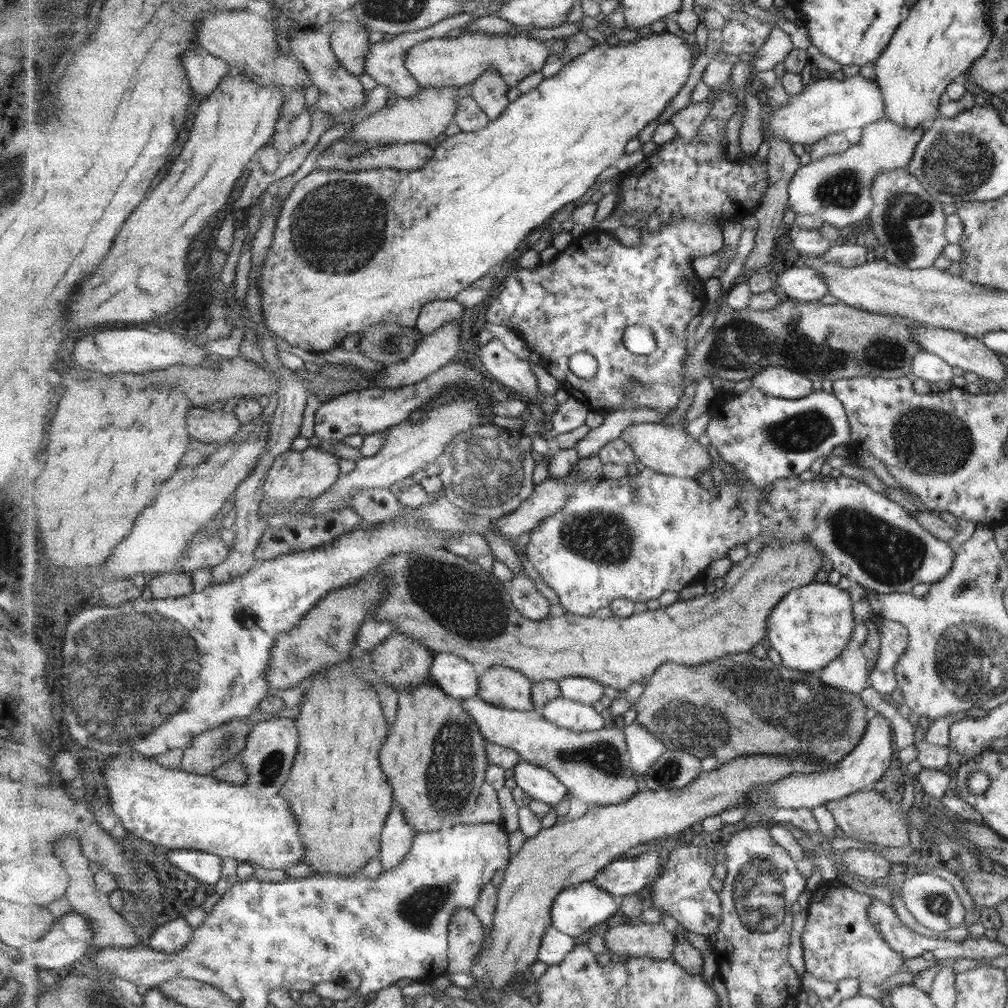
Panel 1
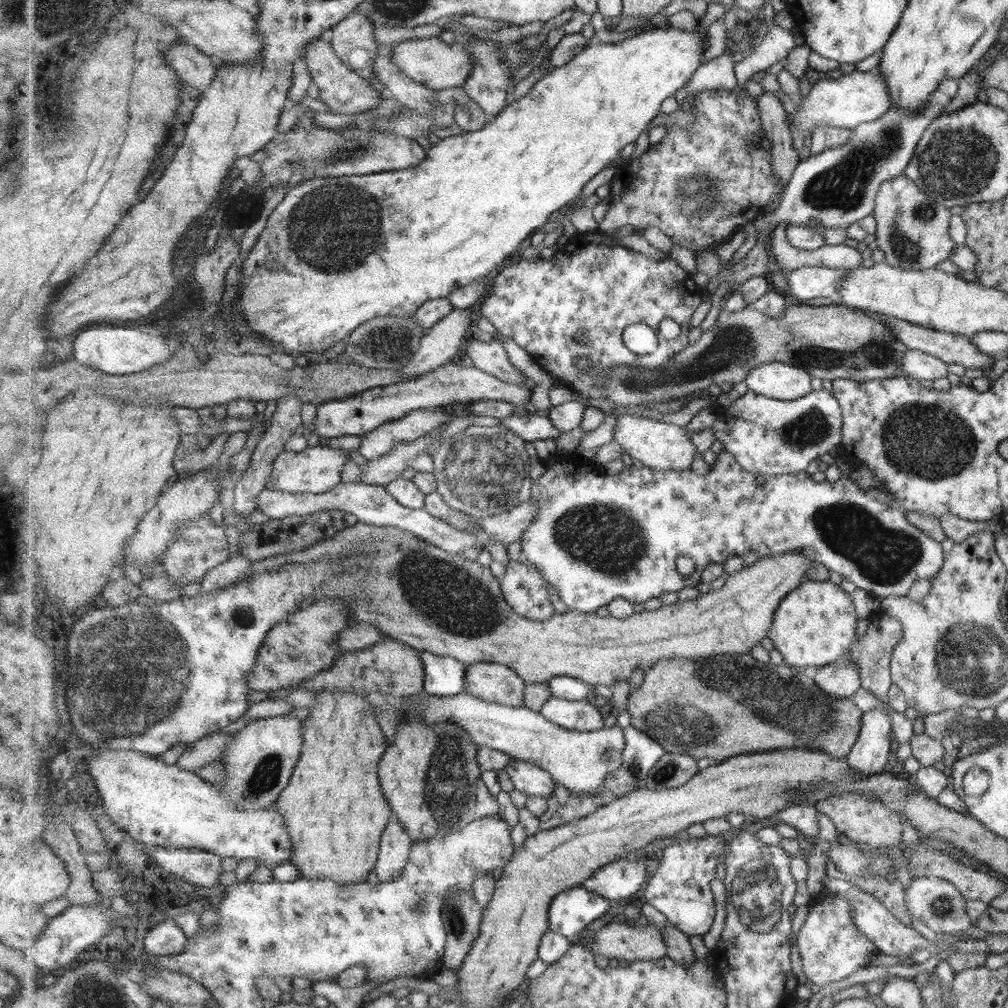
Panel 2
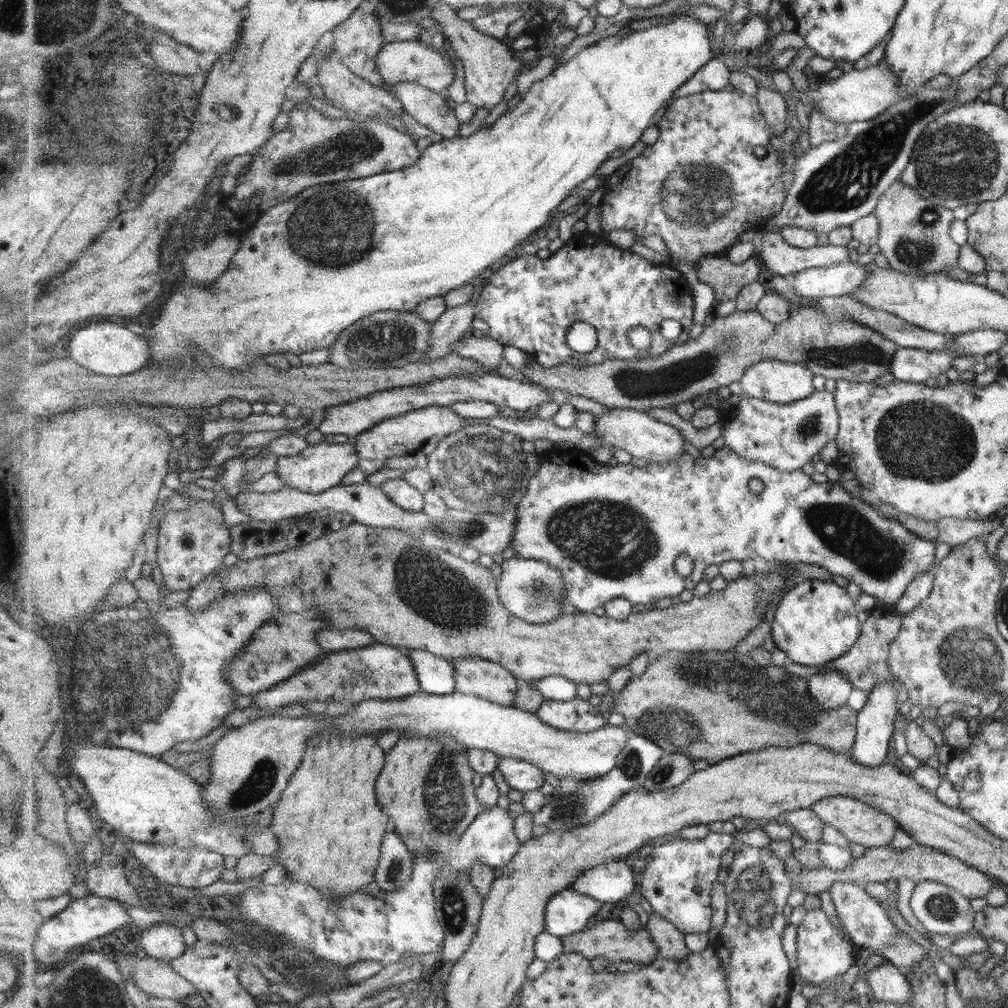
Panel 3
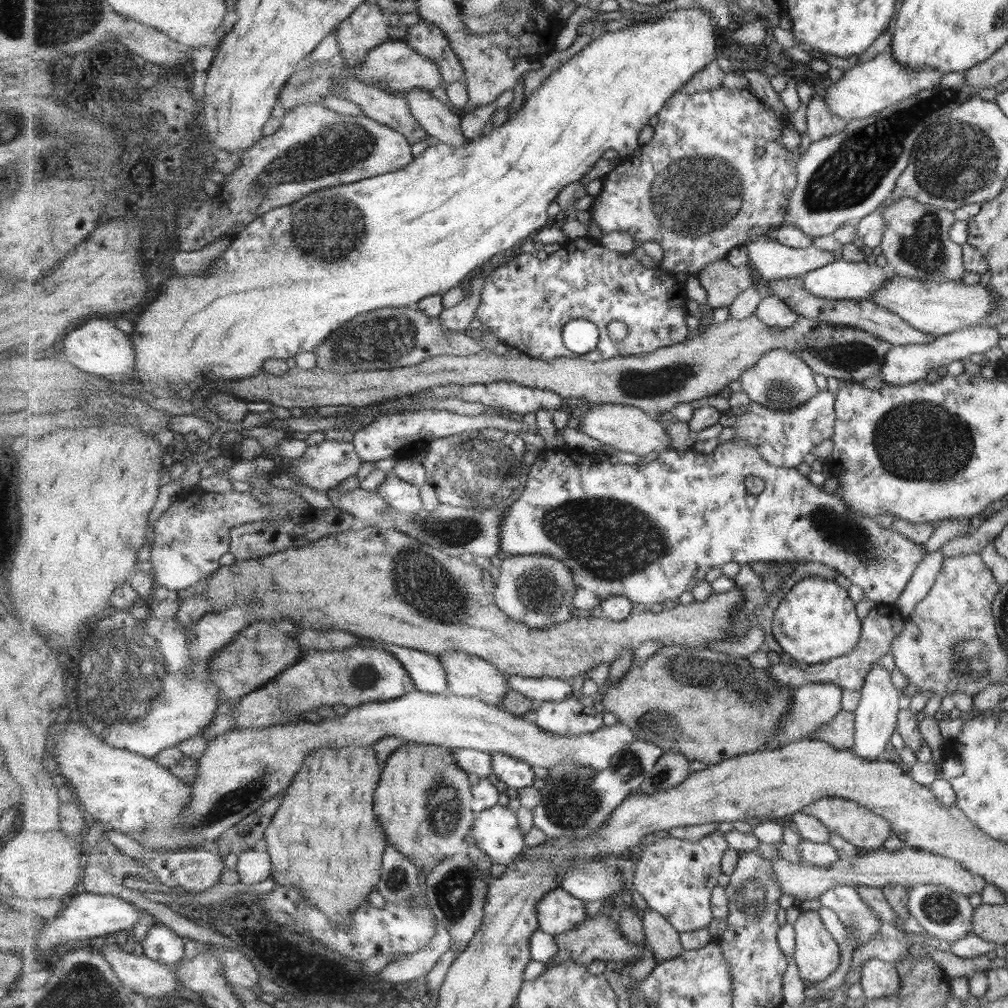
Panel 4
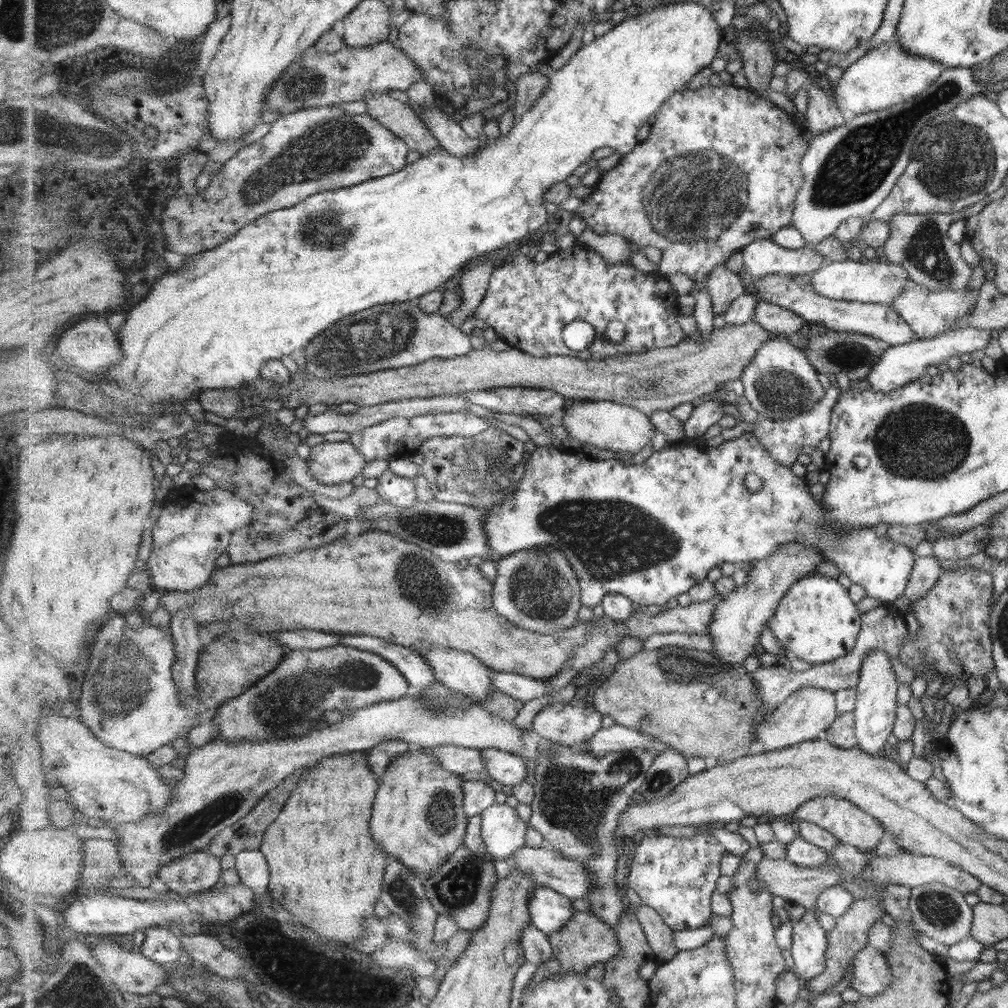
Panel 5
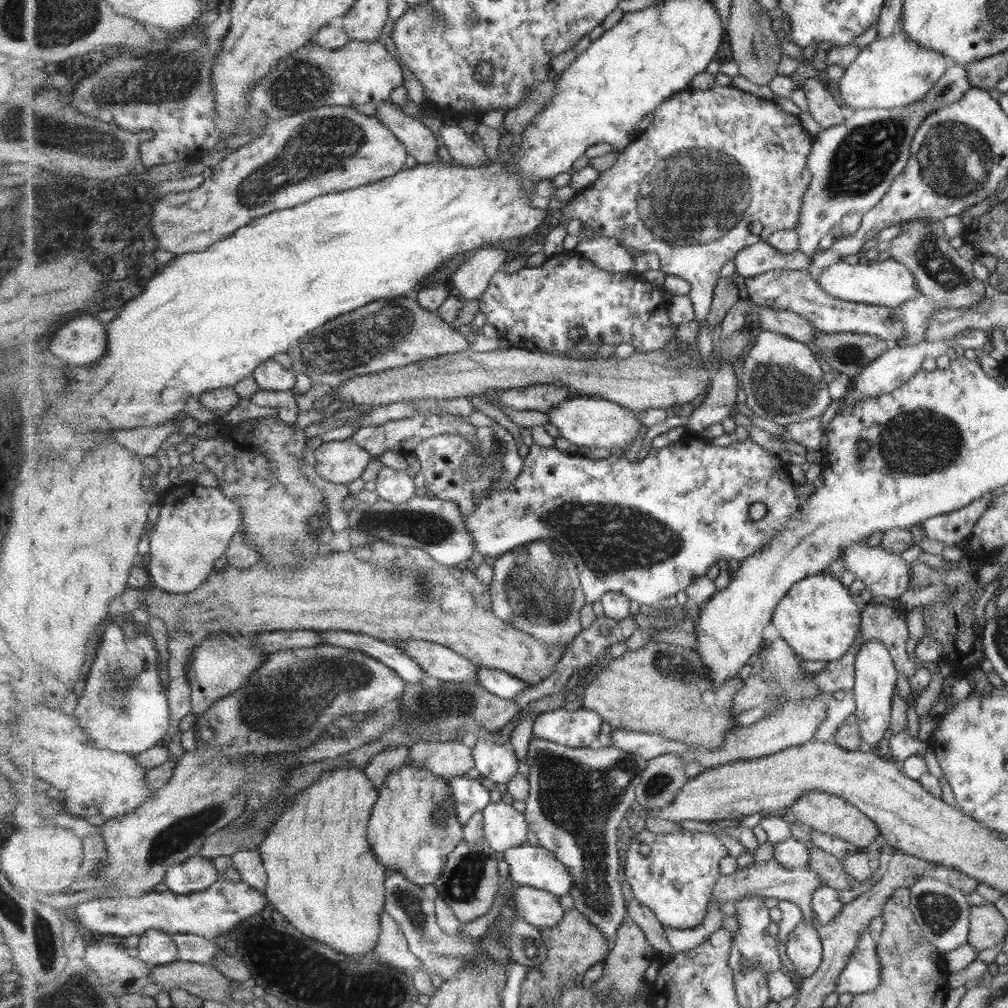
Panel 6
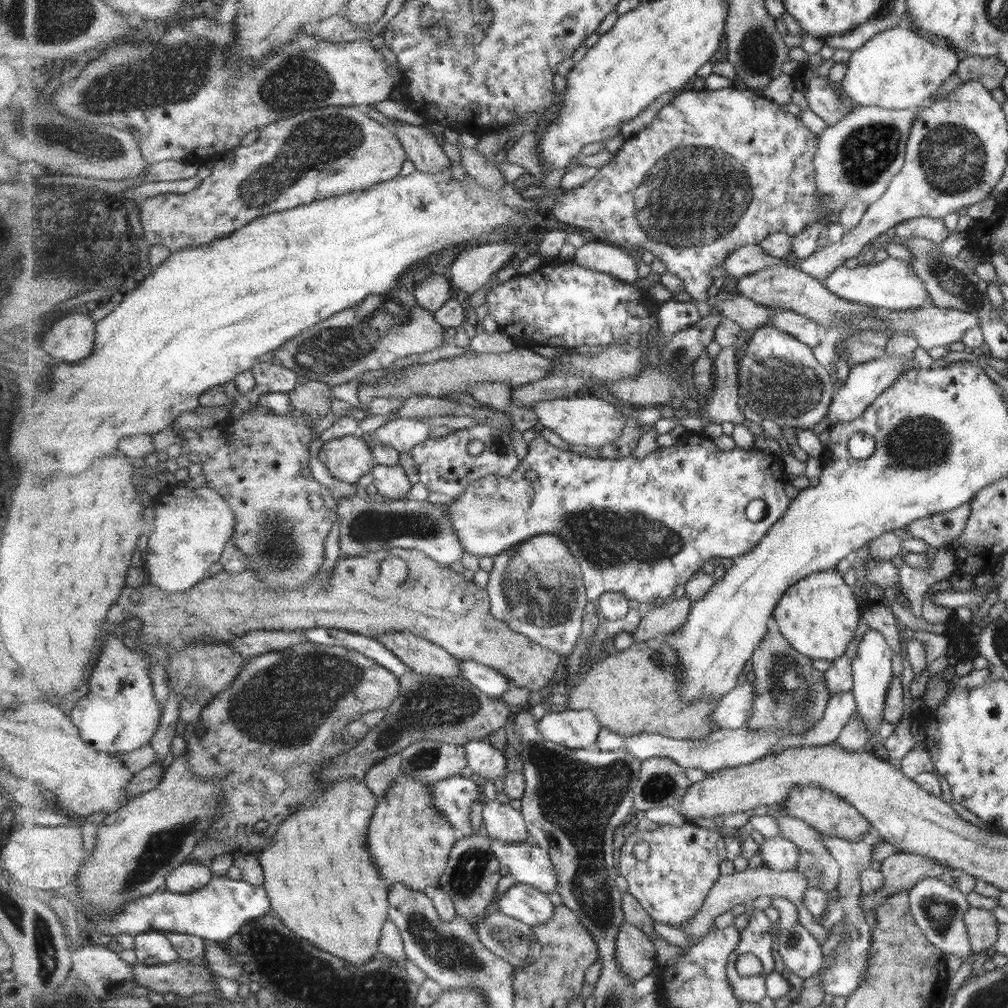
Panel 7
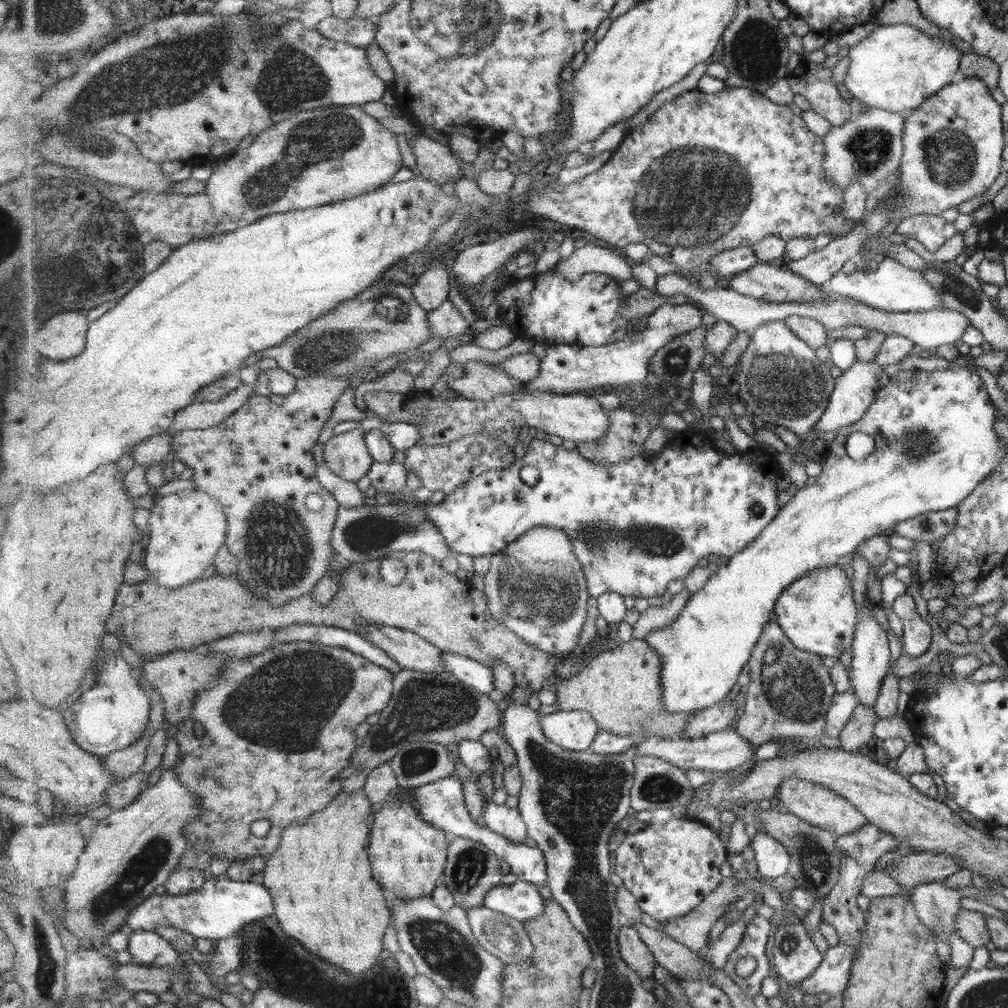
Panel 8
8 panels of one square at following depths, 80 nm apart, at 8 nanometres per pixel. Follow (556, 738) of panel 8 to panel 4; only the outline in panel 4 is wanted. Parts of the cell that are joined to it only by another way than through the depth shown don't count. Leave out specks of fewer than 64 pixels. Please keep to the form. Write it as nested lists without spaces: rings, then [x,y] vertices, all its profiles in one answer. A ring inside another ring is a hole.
[[[575,696],[540,703],[533,718],[535,724],[555,736],[585,735],[605,726],[604,712],[583,706]]]

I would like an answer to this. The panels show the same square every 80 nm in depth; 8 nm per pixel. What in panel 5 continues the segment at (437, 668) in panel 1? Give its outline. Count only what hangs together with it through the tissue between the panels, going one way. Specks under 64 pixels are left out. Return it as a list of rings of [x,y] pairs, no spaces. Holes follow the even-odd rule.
[[[344,634],[340,635],[340,642],[344,646],[362,649],[363,651],[377,654],[390,661],[399,671],[406,676],[408,683],[414,691],[428,689],[435,684],[436,674],[429,661],[419,651],[393,644],[383,640],[383,637]]]

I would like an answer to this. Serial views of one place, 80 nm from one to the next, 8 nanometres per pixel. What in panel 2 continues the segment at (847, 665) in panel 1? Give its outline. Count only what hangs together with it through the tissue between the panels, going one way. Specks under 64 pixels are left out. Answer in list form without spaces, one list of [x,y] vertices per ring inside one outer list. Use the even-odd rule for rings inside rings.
[[[851,656],[841,661],[827,664],[811,672],[814,684],[818,685],[823,692],[838,698],[850,698],[860,687],[859,671]]]

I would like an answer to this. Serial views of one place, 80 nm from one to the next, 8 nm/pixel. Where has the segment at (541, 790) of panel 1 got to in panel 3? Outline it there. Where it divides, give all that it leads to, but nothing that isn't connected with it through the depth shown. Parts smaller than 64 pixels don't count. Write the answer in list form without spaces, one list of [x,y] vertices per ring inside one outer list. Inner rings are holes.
[[[501,757],[498,769],[513,788],[524,793],[539,790],[545,782],[543,770],[523,759]]]

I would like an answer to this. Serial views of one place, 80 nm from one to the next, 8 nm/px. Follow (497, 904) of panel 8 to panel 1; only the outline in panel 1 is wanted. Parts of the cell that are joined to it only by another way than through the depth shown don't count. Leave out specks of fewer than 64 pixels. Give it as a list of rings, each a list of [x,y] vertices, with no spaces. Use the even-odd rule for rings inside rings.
[[[592,881],[574,884],[555,899],[552,925],[569,936],[581,936],[589,928],[609,920],[621,907],[619,901]]]

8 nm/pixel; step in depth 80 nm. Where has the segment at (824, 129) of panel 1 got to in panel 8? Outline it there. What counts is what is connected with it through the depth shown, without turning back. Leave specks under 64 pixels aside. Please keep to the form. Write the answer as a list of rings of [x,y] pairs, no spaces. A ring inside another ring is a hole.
[[[904,23],[879,24],[862,41],[849,48],[849,66],[843,84],[851,96],[867,108],[908,113],[959,78],[960,54],[945,37],[927,36]]]

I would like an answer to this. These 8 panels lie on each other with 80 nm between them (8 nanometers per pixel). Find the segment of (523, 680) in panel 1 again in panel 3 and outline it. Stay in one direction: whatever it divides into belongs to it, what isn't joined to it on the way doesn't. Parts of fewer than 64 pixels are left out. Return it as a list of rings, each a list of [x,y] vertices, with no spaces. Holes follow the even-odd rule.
[[[479,658],[453,659],[456,692],[483,697],[512,706],[520,684],[518,677],[501,664]]]

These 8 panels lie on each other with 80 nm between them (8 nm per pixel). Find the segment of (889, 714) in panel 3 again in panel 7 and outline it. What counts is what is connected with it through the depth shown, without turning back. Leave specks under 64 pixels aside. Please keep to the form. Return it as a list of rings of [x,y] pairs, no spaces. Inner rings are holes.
[[[868,628],[857,644],[855,656],[850,659],[852,671],[852,687],[850,691],[856,702],[856,712],[862,717],[864,724],[867,726],[868,738],[871,735],[877,735],[879,722],[884,719],[882,717],[882,708],[884,707],[885,691],[892,677],[891,658],[892,652],[880,632]]]

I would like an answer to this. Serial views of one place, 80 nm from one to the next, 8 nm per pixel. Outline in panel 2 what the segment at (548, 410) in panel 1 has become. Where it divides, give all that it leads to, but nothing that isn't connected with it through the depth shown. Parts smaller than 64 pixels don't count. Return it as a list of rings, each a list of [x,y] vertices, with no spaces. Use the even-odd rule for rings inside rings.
[[[492,338],[488,342],[479,339],[470,340],[465,344],[464,349],[477,368],[498,376],[508,383],[531,387],[530,380],[521,375],[521,372],[509,362],[509,356],[507,356],[501,340],[497,338]]]

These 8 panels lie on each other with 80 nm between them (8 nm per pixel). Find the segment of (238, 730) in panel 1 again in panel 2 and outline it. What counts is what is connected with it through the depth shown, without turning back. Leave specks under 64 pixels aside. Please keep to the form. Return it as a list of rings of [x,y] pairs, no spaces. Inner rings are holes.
[[[218,731],[204,736],[201,740],[187,746],[186,751],[177,761],[177,765],[194,772],[198,768],[205,767],[206,764],[221,760],[233,735],[230,733],[219,733]]]

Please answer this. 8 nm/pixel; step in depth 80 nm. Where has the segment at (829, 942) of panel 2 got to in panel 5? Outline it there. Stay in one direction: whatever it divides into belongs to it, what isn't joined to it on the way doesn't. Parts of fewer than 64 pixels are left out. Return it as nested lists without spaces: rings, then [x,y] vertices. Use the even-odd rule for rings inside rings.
[[[806,911],[793,924],[793,946],[787,953],[802,980],[814,979],[825,968],[827,947],[829,940],[817,923],[817,911]]]

